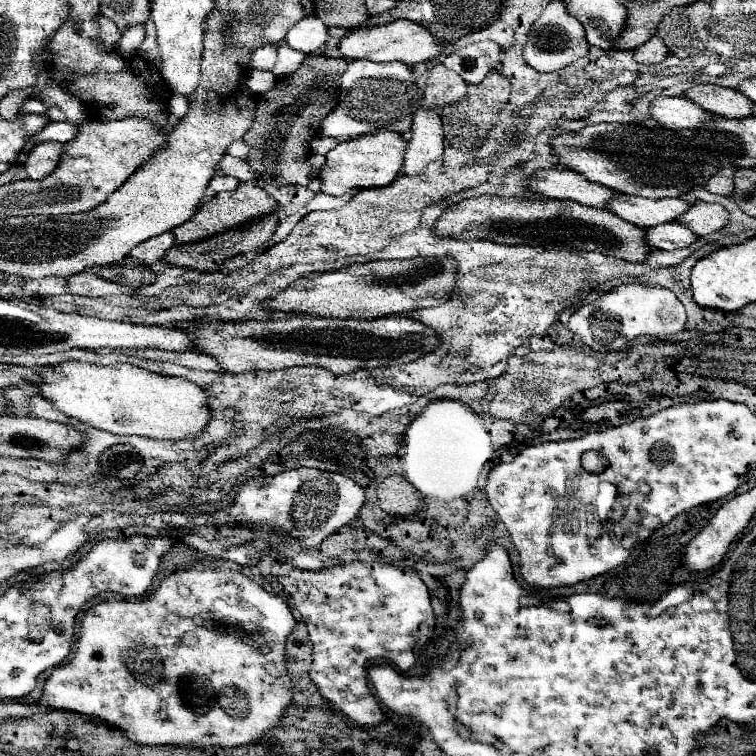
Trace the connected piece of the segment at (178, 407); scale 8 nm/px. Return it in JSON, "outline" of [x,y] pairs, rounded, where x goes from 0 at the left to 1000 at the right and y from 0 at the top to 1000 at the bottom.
{"outline":[[[89,478],[54,493],[57,509],[46,512],[54,515],[60,528],[73,533],[86,549],[136,570],[237,583],[263,578],[279,557],[271,517],[247,501],[197,493],[179,483],[131,485],[104,478]]]}

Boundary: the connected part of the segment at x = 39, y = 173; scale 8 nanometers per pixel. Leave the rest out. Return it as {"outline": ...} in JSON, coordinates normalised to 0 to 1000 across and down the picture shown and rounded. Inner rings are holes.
{"outline":[[[73,187],[52,189],[41,197],[30,221],[41,237],[57,237],[73,226],[81,202],[83,202],[83,189],[73,189]]]}

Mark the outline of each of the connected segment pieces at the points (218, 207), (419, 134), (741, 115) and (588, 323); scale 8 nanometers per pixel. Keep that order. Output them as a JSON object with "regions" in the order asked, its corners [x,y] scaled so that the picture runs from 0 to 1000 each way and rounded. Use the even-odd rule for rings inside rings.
{"regions":[[[[321,242],[311,253],[284,258],[276,269],[263,274],[263,279],[250,292],[231,300],[229,311],[231,311],[231,319],[237,324],[261,321],[261,319],[269,319],[269,316],[274,316],[279,311],[290,311],[290,308],[295,308],[300,303],[321,300],[327,292],[337,292],[337,290],[345,290],[345,287],[358,284],[358,282],[364,282],[364,266],[358,266],[358,258],[353,258],[348,250],[343,250],[343,247],[332,245],[332,242]]],[[[554,144],[546,152],[546,168],[544,168],[544,187],[536,202],[536,231],[554,231],[567,216],[586,208],[586,168],[583,155],[575,149],[575,144]]],[[[922,112],[909,120],[909,131],[919,134],[930,144],[962,155],[962,157],[985,157],[996,155],[996,134],[978,123],[975,118],[959,118],[948,112]]],[[[821,377],[808,388],[787,396],[784,401],[769,406],[753,422],[753,435],[761,440],[776,459],[790,467],[813,467],[827,462],[827,456],[845,446],[858,443],[869,448],[882,448],[906,435],[906,406],[893,393],[890,385],[877,380],[853,380],[853,377]]]]}

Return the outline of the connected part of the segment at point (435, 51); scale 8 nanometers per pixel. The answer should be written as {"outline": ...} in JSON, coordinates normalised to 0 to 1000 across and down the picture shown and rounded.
{"outline":[[[525,25],[512,33],[499,33],[499,36],[475,36],[467,38],[459,49],[451,52],[448,67],[451,75],[459,78],[491,78],[491,81],[533,81],[538,86],[570,81],[578,73],[589,67],[591,57],[581,57],[567,38],[560,33],[549,33],[546,28],[538,25]]]}

